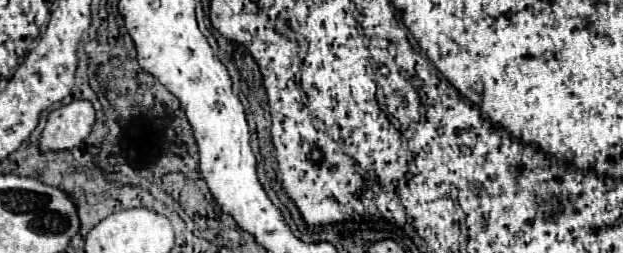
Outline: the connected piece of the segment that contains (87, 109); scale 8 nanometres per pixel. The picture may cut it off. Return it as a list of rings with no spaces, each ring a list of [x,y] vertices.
[[[78,99],[48,115],[40,135],[40,151],[64,151],[80,145],[92,131],[94,107],[90,101]]]

